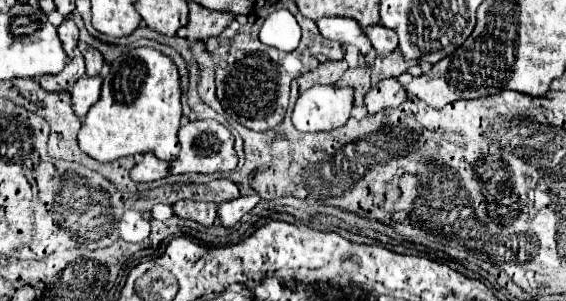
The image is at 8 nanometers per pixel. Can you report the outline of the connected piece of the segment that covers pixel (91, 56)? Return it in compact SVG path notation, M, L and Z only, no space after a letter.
M79 42L79 50L81 50L81 54L85 56L85 64L87 64L87 74L89 76L97 76L99 72L101 72L101 68L103 68L103 54L99 54L93 46L87 46L87 44L83 44L83 42Z

